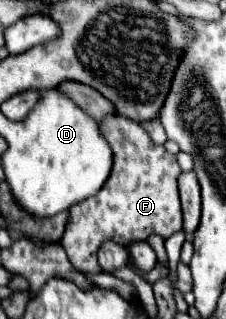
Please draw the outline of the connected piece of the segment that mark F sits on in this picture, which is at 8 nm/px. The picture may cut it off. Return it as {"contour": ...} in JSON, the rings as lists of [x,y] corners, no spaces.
{"contour":[[[120,114],[108,116],[102,124],[102,134],[112,146],[114,166],[102,190],[70,208],[70,220],[60,240],[72,266],[80,272],[100,274],[96,252],[104,240],[130,244],[146,240],[150,234],[164,238],[182,230],[182,210],[178,196],[178,176],[182,174],[176,156],[164,146],[152,142],[148,132]]]}

